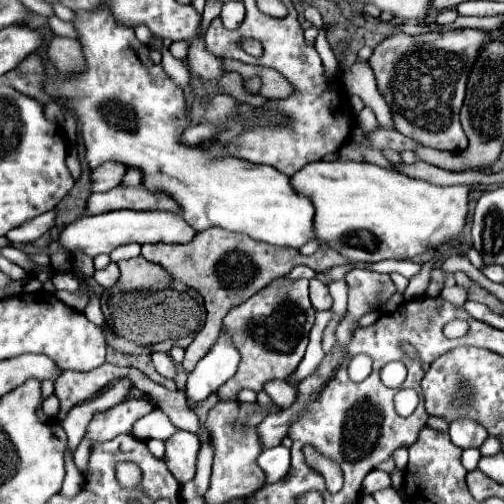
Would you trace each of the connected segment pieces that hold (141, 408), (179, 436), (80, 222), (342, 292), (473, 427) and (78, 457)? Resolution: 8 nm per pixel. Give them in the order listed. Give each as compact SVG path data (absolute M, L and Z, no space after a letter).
M126 399L110 407L108 411L96 413L88 425L86 435L92 439L92 445L94 445L100 441L108 441L116 435L130 433L134 421L148 415L152 409L154 409L152 403L146 399Z
M178 429L170 439L166 439L166 465L178 483L186 483L194 477L198 449L198 437L182 429Z
M110 211L102 215L86 215L66 225L58 237L60 245L70 253L86 253L96 257L100 253L110 253L112 249L126 243L188 243L196 233L188 223L184 223L180 213L168 211Z
M344 279L340 281L334 281L328 285L330 287L330 295L334 299L334 305L332 305L332 311L334 315L344 315L346 313L346 295L348 295L348 285Z
M456 419L456 423L450 423L450 439L460 449L482 447L488 433L478 423L472 423L472 419Z
M84 437L74 452L74 463L82 476L85 478L88 472L88 458L90 453L90 442Z

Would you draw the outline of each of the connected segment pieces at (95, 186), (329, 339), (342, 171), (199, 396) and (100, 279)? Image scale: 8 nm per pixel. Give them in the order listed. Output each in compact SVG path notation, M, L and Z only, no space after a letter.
M104 163L102 167L96 167L90 175L92 191L94 193L104 193L104 191L110 191L110 189L118 187L126 169L128 167L122 165L122 163Z
M332 319L332 323L329 323L327 328L325 329L324 337L323 337L324 340L322 341L322 348L325 354L331 353L334 348L336 341L336 337L334 334L337 325L338 325L338 321L336 321L336 319Z
M316 161L290 177L290 185L298 195L312 201L314 213L314 237L338 251L352 263L382 261L382 259L412 259L430 247L450 243L464 229L468 213L468 191L466 185L438 187L420 179L412 179L404 173L382 169L368 161Z
M220 335L216 345L208 351L204 359L196 365L196 369L188 377L186 395L192 401L202 401L208 395L216 393L238 369L240 355L228 337Z
M110 263L106 269L96 271L96 273L92 275L94 283L96 283L98 287L102 287L102 289L110 289L110 287L118 281L118 277L120 277L120 271L118 271L118 265L116 265L116 263Z

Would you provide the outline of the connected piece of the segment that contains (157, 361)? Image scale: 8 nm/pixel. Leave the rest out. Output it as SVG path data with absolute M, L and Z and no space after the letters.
M156 351L156 353L152 353L150 357L152 357L152 363L154 363L156 371L158 371L162 377L172 379L172 377L176 375L176 369L174 369L174 363L172 363L170 355L166 355L166 353L158 353L158 351Z

